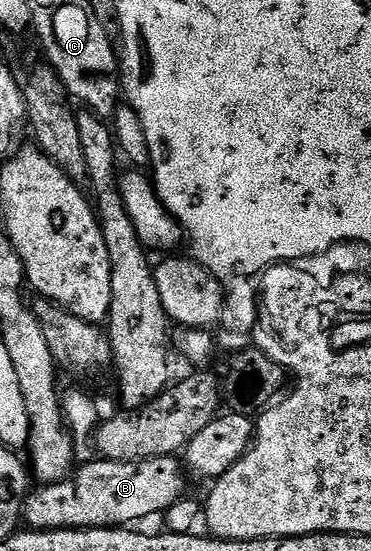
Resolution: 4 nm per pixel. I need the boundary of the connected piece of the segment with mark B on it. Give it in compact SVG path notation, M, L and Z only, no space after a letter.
M177 455L153 456L147 460L97 459L83 468L75 467L64 480L42 484L35 492L33 489L24 505L25 523L30 523L27 525L34 530L130 526L133 520L166 513L187 495L187 473Z

